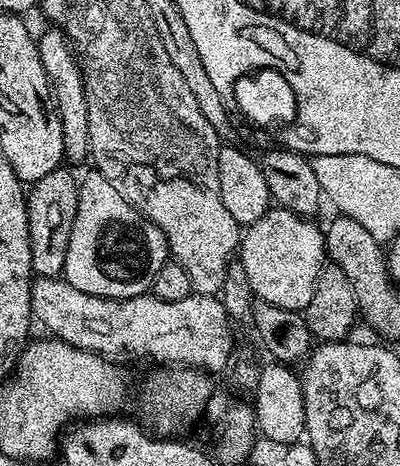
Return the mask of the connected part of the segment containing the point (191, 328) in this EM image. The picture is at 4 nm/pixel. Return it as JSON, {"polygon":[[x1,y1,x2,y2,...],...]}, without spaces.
{"polygon":[[37,276,32,283,32,316,52,332,49,334,53,338,117,363,129,357,132,361,157,361,155,364,160,367,187,367,217,375,224,368,227,370,233,360,234,322,216,295,193,292,186,299,173,301,155,295,119,301,86,295,86,291,70,287,59,276]]}

